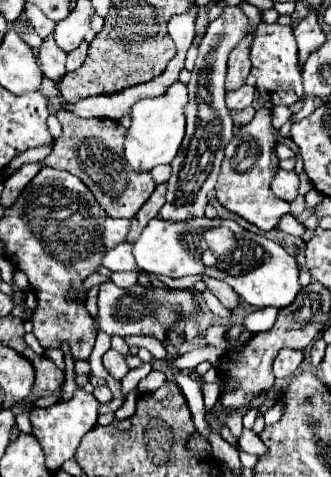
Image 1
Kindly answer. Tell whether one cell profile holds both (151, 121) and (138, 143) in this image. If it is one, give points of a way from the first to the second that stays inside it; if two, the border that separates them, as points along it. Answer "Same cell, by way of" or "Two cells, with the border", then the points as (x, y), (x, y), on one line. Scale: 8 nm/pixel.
Same cell, by way of (142, 132)

